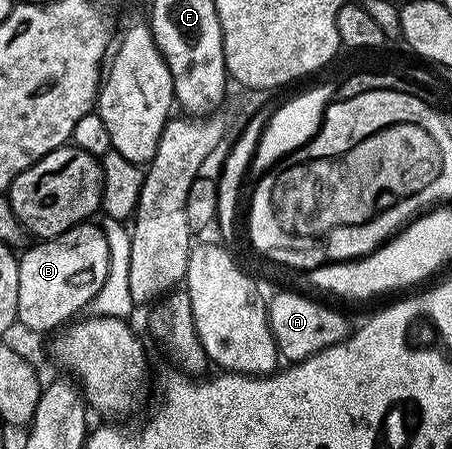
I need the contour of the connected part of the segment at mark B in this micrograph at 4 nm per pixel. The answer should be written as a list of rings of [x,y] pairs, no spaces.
[[[91,224],[75,225],[64,233],[58,233],[56,237],[40,240],[35,243],[39,245],[21,253],[17,271],[19,323],[39,334],[47,335],[50,329],[63,324],[66,326],[72,318],[90,306],[109,271],[109,245],[106,237],[98,224]]]

